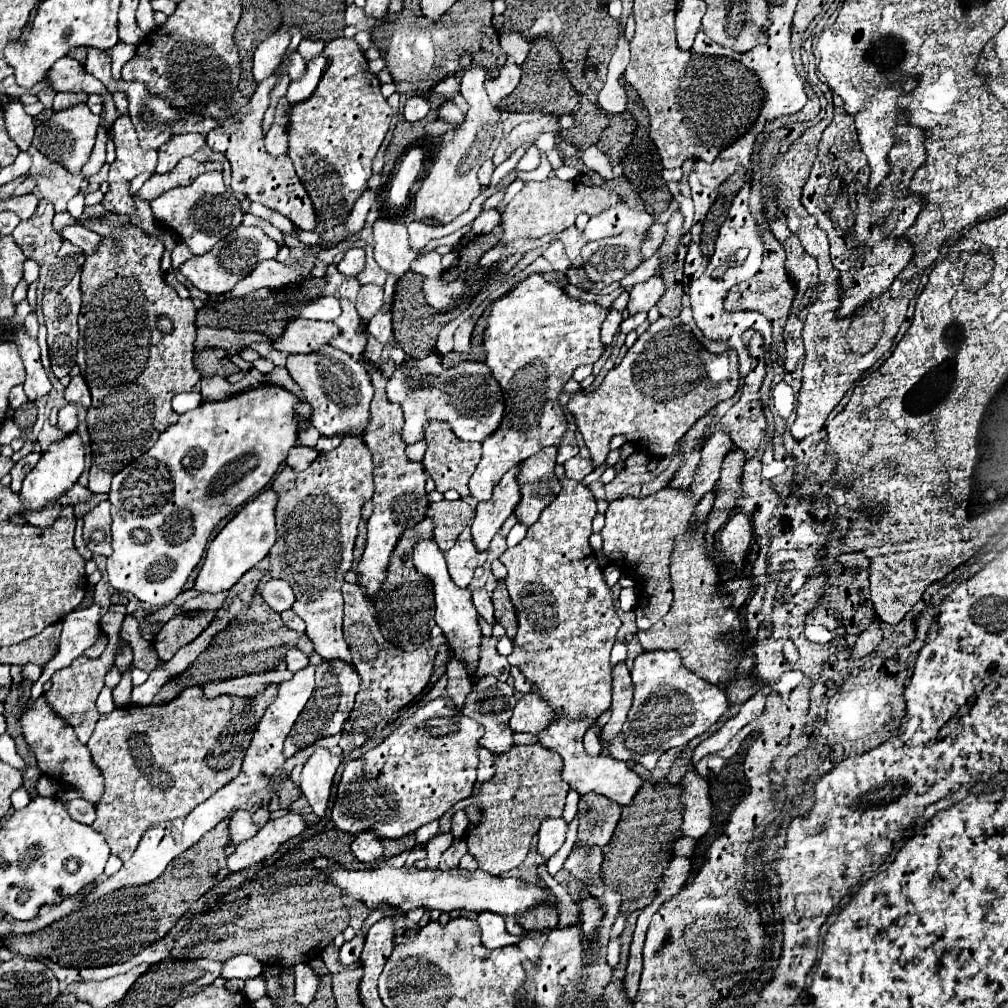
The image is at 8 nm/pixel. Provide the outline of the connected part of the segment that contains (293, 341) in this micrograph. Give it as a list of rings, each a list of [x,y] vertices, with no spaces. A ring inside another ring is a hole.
[[[291,320],[287,322],[283,336],[273,342],[273,348],[287,354],[309,354],[315,352],[321,344],[327,344],[339,334],[339,328],[333,322],[315,322],[315,320]]]

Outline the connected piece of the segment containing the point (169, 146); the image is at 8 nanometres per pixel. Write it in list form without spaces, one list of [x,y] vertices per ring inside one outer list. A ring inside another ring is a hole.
[[[183,134],[175,136],[167,144],[159,146],[159,164],[157,164],[157,174],[165,174],[177,166],[177,162],[185,156],[195,154],[201,146],[205,146],[205,138],[201,134]]]

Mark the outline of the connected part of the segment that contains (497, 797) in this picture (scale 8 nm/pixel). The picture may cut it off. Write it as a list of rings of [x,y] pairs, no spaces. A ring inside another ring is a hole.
[[[541,744],[513,746],[509,752],[497,754],[495,768],[497,774],[483,784],[481,794],[469,808],[465,808],[469,826],[463,838],[483,872],[503,876],[525,860],[539,824],[545,818],[557,818],[563,814],[569,784],[561,778],[563,758]]]

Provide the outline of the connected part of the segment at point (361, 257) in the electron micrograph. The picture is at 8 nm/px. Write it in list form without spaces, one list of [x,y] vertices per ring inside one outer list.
[[[351,248],[345,252],[345,258],[337,264],[337,270],[345,276],[357,276],[365,268],[365,250],[363,248]]]

